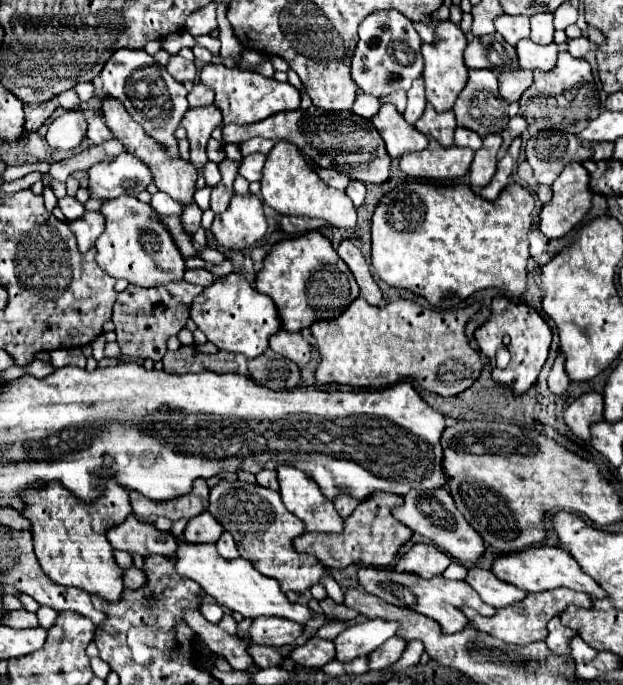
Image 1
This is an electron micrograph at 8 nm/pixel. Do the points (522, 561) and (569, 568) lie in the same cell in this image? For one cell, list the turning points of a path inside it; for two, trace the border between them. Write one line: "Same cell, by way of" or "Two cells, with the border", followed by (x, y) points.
Same cell, by way of (545, 569)

